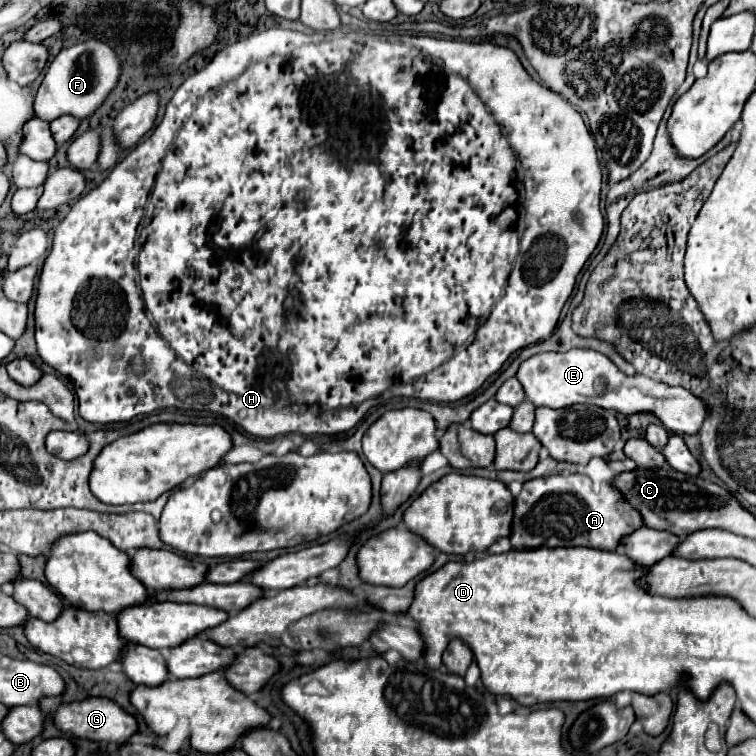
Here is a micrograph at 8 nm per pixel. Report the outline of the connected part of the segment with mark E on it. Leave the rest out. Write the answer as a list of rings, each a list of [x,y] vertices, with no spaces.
[[[595,350],[535,354],[521,362],[517,380],[523,384],[525,396],[535,406],[565,408],[571,404],[595,404],[623,414],[653,412],[661,420],[661,424],[675,434],[697,434],[709,412],[707,402],[695,398],[695,394],[691,394],[689,390],[655,382],[647,376],[625,376],[607,356]]]

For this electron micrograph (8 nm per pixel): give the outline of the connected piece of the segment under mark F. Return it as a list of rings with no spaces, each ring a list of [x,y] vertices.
[[[87,40],[71,48],[65,48],[49,64],[47,74],[37,90],[35,104],[33,104],[35,116],[47,122],[63,114],[71,114],[75,118],[87,118],[101,106],[101,102],[113,90],[119,74],[121,74],[119,60],[115,52],[103,42]]]

